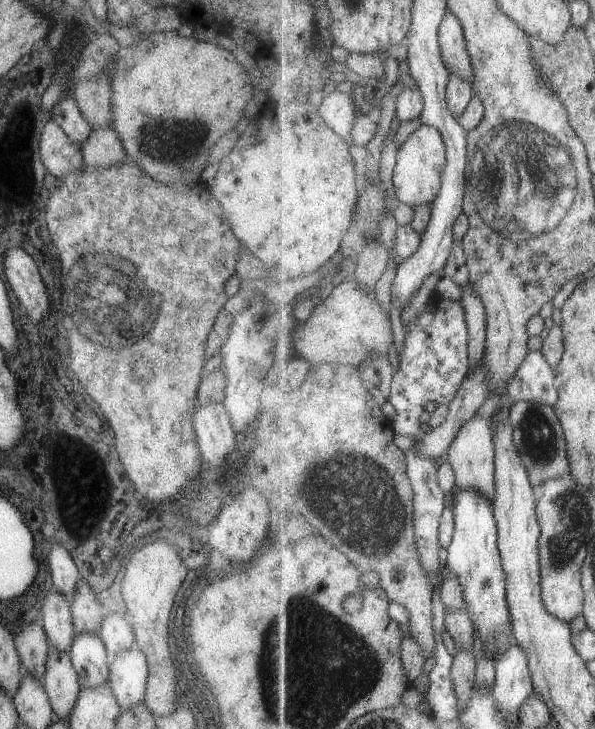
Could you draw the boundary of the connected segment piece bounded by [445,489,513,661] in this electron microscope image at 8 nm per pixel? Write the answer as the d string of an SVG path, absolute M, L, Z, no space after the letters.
M456 489L454 519L456 531L451 546L447 549L446 570L458 576L464 587L466 610L473 619L483 646L485 642L494 652L495 658L501 658L509 650L512 643L512 612L508 601L508 578L504 571L504 562L499 548L499 524L493 509L493 501L474 490Z

